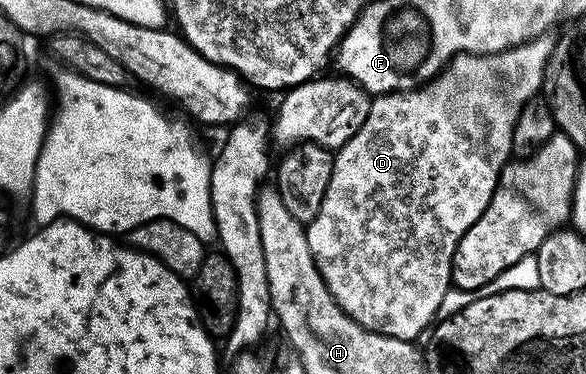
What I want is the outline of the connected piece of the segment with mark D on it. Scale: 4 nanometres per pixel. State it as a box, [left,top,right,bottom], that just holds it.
[305,37,555,340]

